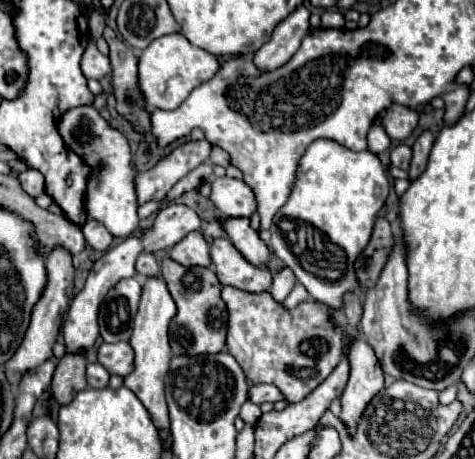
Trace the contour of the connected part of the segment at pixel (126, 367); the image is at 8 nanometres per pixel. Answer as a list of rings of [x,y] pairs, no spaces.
[[[102,342],[98,348],[98,362],[110,372],[110,374],[120,374],[128,376],[134,368],[134,352],[128,342],[116,342],[116,344],[106,344]]]

